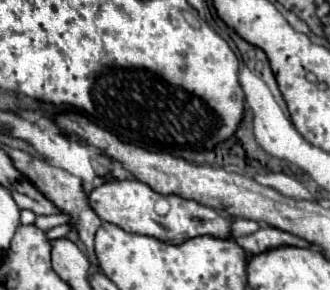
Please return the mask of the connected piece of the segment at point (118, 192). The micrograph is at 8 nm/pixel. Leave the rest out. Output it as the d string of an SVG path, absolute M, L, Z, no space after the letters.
M138 179L124 181L108 181L94 191L90 191L90 205L96 209L102 221L114 223L120 229L136 235L148 235L160 239L168 245L180 245L194 237L214 237L214 239L230 239L232 237L232 217L222 217L216 209L200 205L196 201L182 199L178 195L160 195L152 191L146 183Z

